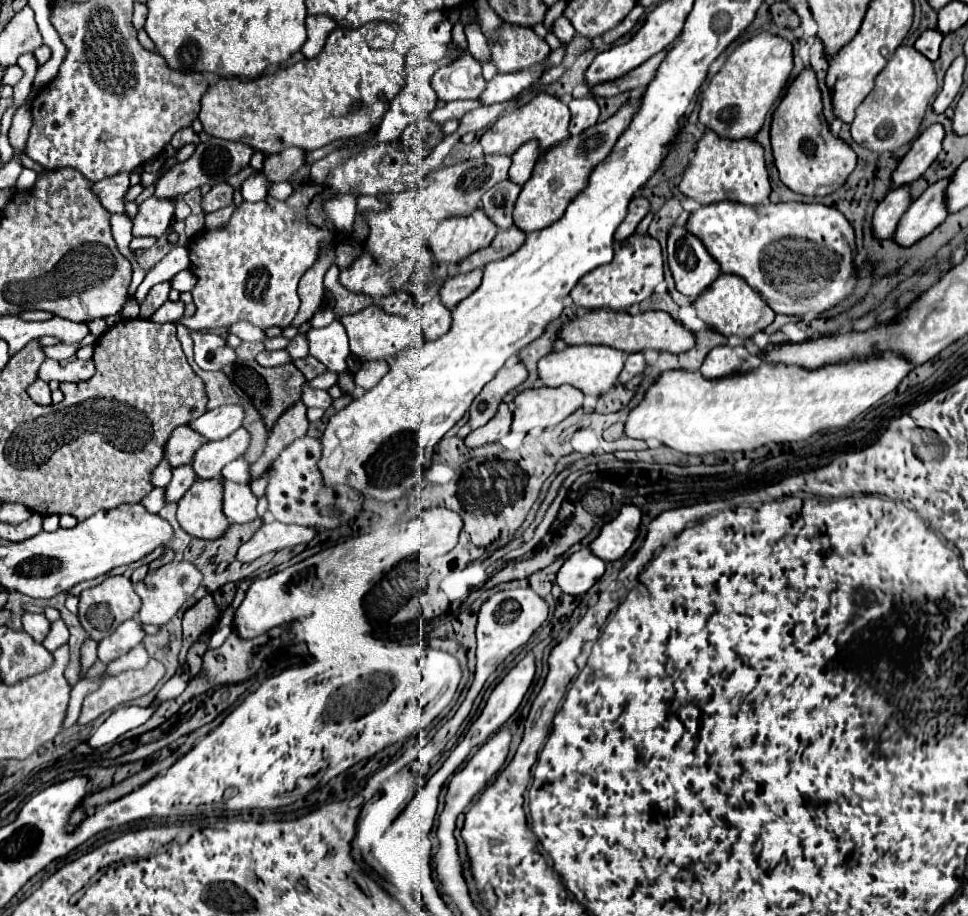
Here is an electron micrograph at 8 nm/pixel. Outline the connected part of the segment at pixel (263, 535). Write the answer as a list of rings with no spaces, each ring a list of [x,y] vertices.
[[[280,521],[264,523],[256,531],[256,535],[238,549],[236,559],[238,561],[254,561],[272,551],[280,551],[280,549],[294,547],[300,543],[310,543],[316,535],[318,535],[318,531],[314,527],[288,525],[288,523],[280,523]]]

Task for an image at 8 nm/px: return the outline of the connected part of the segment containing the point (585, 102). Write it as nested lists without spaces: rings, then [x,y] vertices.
[[[588,97],[588,99],[572,99],[568,103],[572,119],[570,119],[570,133],[580,135],[584,129],[592,127],[598,121],[598,103]]]

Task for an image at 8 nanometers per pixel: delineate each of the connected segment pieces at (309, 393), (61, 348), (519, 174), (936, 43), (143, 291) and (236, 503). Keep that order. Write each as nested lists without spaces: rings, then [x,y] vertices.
[[[304,387],[302,391],[302,401],[306,407],[322,407],[328,409],[332,403],[332,397],[328,395],[328,391],[318,391],[312,387]]]
[[[52,345],[44,347],[45,356],[48,357],[48,359],[56,359],[56,361],[70,359],[76,351],[78,351],[78,347],[70,347],[70,345]]]
[[[526,143],[524,147],[520,147],[520,151],[516,151],[516,155],[512,155],[512,165],[508,169],[510,181],[516,185],[524,185],[532,175],[532,167],[534,167],[538,155],[540,155],[540,151],[536,151],[536,143]]]
[[[928,29],[916,39],[916,49],[924,57],[928,57],[930,61],[936,61],[938,51],[940,51],[940,43],[942,43],[942,33],[938,29]]]
[[[174,247],[170,251],[170,255],[166,255],[166,259],[162,259],[162,263],[158,267],[154,267],[137,288],[135,298],[139,305],[156,283],[168,281],[170,277],[174,277],[176,273],[180,273],[184,269],[190,269],[190,253],[186,247]]]
[[[226,481],[224,487],[224,515],[230,523],[248,523],[258,517],[258,497],[252,493],[250,485]]]

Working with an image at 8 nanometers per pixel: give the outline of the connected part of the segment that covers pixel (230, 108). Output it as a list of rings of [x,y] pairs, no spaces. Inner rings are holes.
[[[372,22],[359,29],[338,27],[330,33],[326,47],[316,57],[316,63],[304,59],[292,67],[276,71],[274,75],[260,75],[256,79],[222,77],[204,93],[198,119],[208,135],[228,141],[242,141],[266,155],[280,153],[282,147],[302,147],[312,151],[332,143],[334,139],[358,137],[380,125],[382,115],[390,107],[390,101],[404,89],[406,55],[390,49],[393,48],[396,34],[394,26],[387,22]]]

